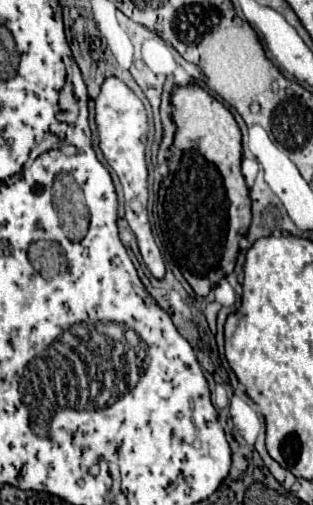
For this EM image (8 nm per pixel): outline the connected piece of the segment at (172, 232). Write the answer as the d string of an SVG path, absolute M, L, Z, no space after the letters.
M199 85L179 87L173 93L173 121L177 125L169 175L159 189L159 219L173 255L195 295L207 293L235 269L239 239L251 223L249 187L241 173L241 129L225 109Z

